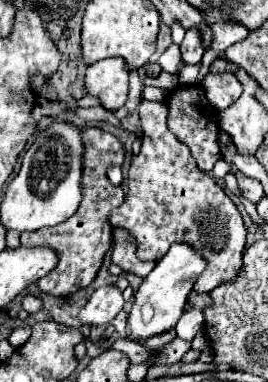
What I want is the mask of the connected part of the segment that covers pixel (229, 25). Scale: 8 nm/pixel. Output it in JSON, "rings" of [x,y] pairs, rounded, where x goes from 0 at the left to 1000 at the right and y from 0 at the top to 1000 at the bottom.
{"rings":[[[840,52],[840,58],[802,58],[780,68],[787,84],[795,84],[795,105],[787,105],[787,120],[772,120],[765,141],[757,141],[757,194],[743,199],[743,215],[757,209],[757,199],[772,194],[772,173],[787,173],[787,162],[825,147],[862,115],[877,110],[899,110],[914,105],[937,79],[922,68],[907,68],[899,58],[877,58],[877,52]]]}

